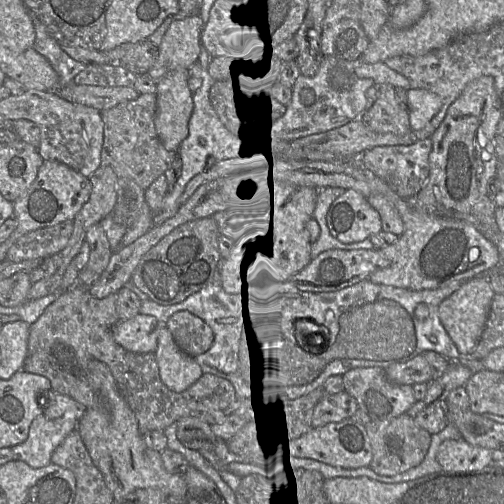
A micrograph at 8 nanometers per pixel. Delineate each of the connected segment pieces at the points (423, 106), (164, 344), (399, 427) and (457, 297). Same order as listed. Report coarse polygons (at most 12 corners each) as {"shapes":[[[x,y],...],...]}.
{"shapes":[[[426,89],[407,91],[410,129],[423,129],[441,109]],[[160,327],[154,355],[162,382],[185,391],[203,375],[195,357]],[[407,413],[365,426],[370,467],[394,476],[418,466],[432,435]],[[489,277],[465,281],[439,305],[462,355],[479,343],[495,294]]]}

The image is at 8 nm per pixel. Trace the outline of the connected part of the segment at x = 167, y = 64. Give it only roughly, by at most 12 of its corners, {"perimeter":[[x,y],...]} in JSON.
{"perimeter":[[199,15],[172,22],[148,72],[158,81],[196,63]]}

